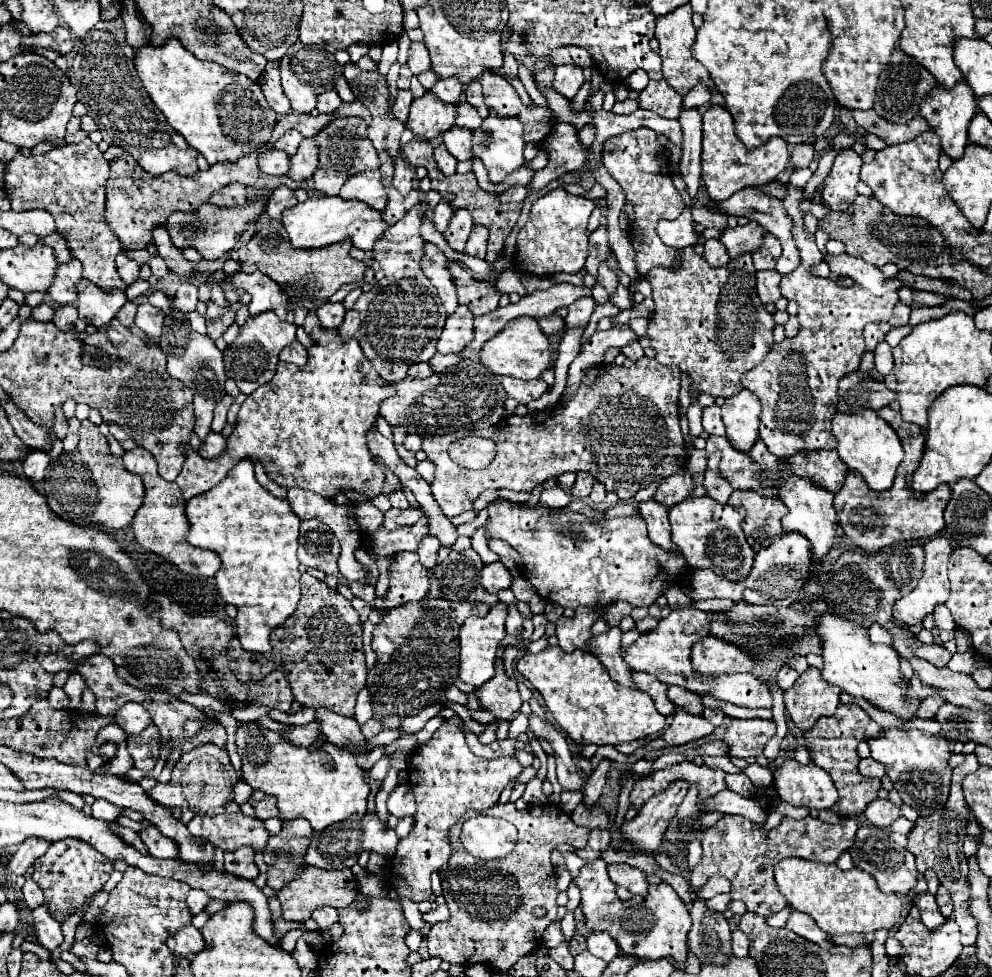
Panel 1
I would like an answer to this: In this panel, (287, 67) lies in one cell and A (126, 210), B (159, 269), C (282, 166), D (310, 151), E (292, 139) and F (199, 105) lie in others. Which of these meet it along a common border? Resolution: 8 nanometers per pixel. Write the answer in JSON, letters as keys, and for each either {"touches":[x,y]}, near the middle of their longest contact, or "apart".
{"A":{"touches":[300,112]},"B":"apart","C":"apart","D":"apart","E":"apart","F":"apart"}

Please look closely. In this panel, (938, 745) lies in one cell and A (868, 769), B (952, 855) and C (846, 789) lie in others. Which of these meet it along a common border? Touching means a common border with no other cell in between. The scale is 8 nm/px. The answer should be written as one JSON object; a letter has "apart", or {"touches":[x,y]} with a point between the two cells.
{"A":{"touches":[881,762]},"B":{"touches":[947,799]},"C":{"touches":[877,737]}}

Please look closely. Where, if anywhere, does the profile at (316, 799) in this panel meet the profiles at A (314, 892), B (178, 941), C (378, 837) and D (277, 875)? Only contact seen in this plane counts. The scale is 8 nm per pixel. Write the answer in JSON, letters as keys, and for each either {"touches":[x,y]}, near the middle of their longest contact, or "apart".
{"A":"apart","B":"apart","C":{"touches":[340,821]},"D":{"touches":[304,819]}}

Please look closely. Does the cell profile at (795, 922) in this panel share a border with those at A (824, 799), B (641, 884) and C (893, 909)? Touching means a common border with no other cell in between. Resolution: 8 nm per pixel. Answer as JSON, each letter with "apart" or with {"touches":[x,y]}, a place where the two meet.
{"A":"apart","B":"apart","C":{"touches":[812,919]}}

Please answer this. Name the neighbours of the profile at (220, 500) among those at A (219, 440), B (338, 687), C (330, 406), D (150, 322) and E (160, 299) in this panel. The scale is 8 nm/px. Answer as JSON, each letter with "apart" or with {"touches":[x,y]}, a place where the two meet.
{"A":"apart","B":{"touches":[300,597]},"C":{"touches":[219,481]},"D":"apart","E":"apart"}

